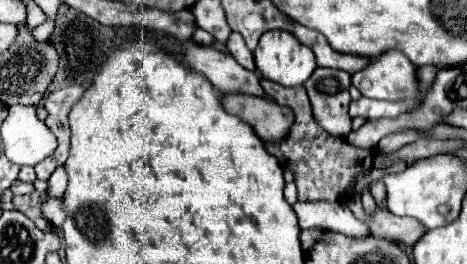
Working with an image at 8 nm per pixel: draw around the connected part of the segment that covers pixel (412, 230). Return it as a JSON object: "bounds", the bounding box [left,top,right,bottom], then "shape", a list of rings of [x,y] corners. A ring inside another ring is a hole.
{"bounds":[347,196,425,246],"shape":[[[361,196],[349,198],[347,206],[355,214],[355,218],[361,220],[363,224],[367,224],[369,232],[375,234],[375,236],[379,236],[379,238],[399,240],[401,244],[413,246],[415,240],[419,240],[419,236],[423,236],[423,232],[425,232],[425,228],[417,220],[395,216],[387,208],[381,208],[381,206],[377,206],[373,214],[367,214],[363,210]]]}

